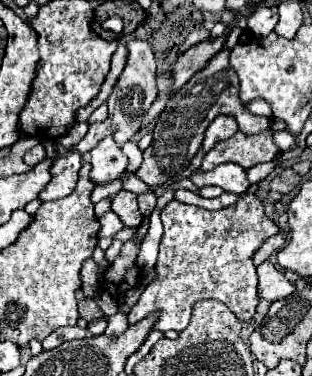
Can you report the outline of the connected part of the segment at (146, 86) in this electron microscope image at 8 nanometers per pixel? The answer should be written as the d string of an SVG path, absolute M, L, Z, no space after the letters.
M129 39L125 41L127 45L127 65L123 69L123 73L119 75L115 87L113 87L113 93L107 101L109 105L109 115L105 121L101 123L93 123L89 125L89 131L87 135L75 143L73 147L67 147L63 149L61 153L67 153L67 151L77 151L81 155L87 155L101 139L105 137L113 137L117 143L125 143L129 139L133 139L133 135L137 133L139 125L141 125L141 117L149 111L149 107L153 105L153 101L157 99L157 87L155 87L155 73L157 73L157 63L155 63L155 55L151 51L151 45L147 41L141 41L141 39Z

